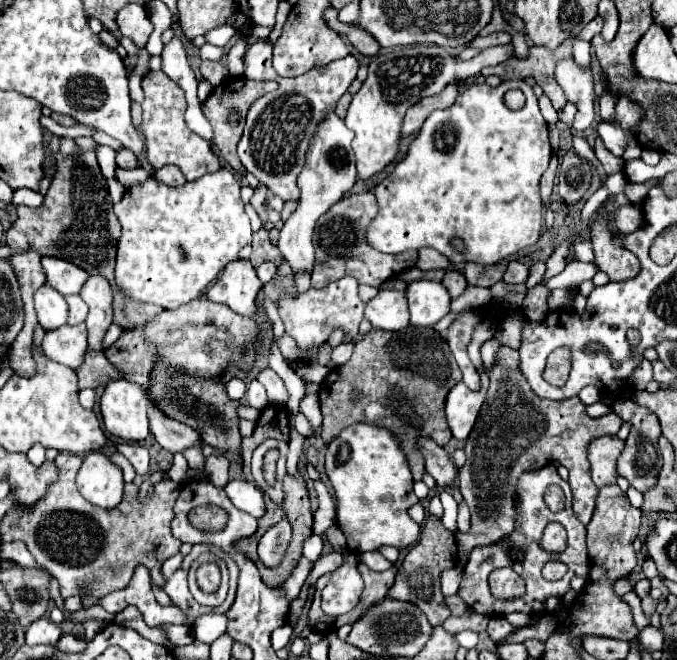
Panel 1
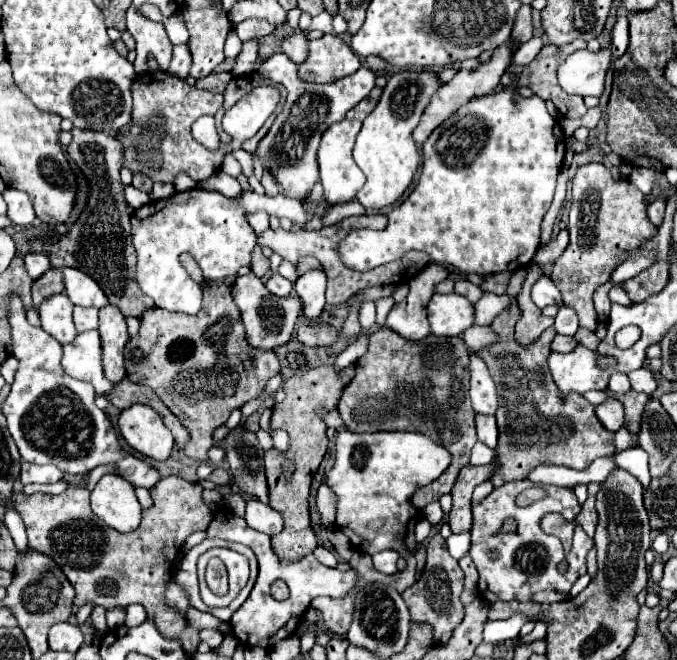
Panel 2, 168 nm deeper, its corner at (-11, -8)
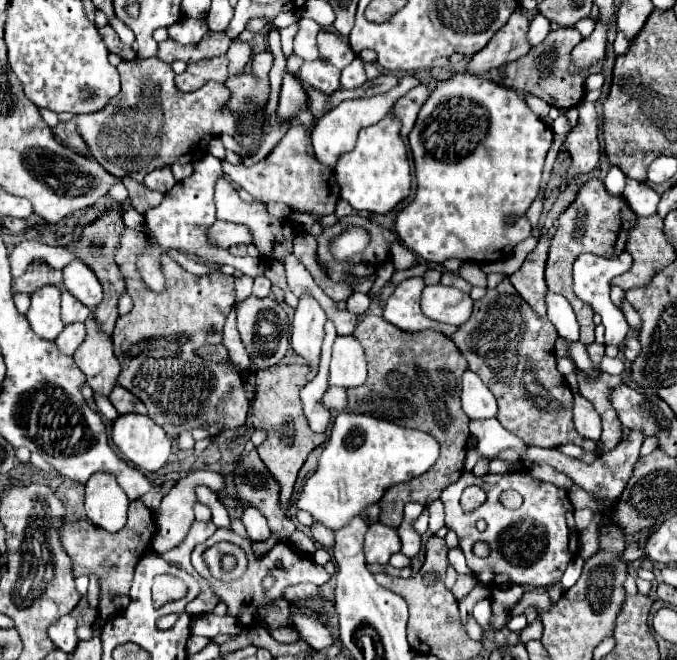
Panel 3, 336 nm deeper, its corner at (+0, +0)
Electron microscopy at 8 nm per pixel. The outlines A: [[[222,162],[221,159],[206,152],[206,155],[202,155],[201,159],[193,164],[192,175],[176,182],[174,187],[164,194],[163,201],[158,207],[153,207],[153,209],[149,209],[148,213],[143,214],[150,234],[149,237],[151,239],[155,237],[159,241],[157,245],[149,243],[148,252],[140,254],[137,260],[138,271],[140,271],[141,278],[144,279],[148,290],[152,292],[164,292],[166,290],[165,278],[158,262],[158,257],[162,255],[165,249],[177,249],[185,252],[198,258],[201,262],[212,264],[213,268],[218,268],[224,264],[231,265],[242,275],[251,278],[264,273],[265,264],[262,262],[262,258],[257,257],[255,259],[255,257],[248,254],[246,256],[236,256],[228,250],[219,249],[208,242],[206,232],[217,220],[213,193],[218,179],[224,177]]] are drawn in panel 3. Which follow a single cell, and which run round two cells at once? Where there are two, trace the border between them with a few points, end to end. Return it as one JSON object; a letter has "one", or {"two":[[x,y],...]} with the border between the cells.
{"A":"one"}

